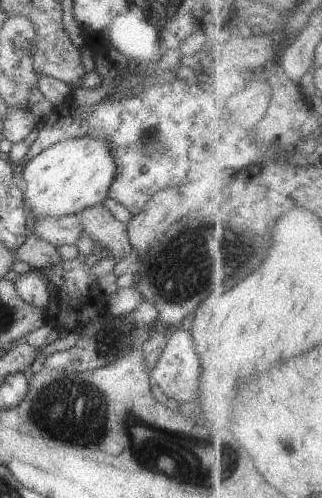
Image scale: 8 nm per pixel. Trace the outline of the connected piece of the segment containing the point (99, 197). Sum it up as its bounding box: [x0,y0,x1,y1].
[23,136,115,217]

